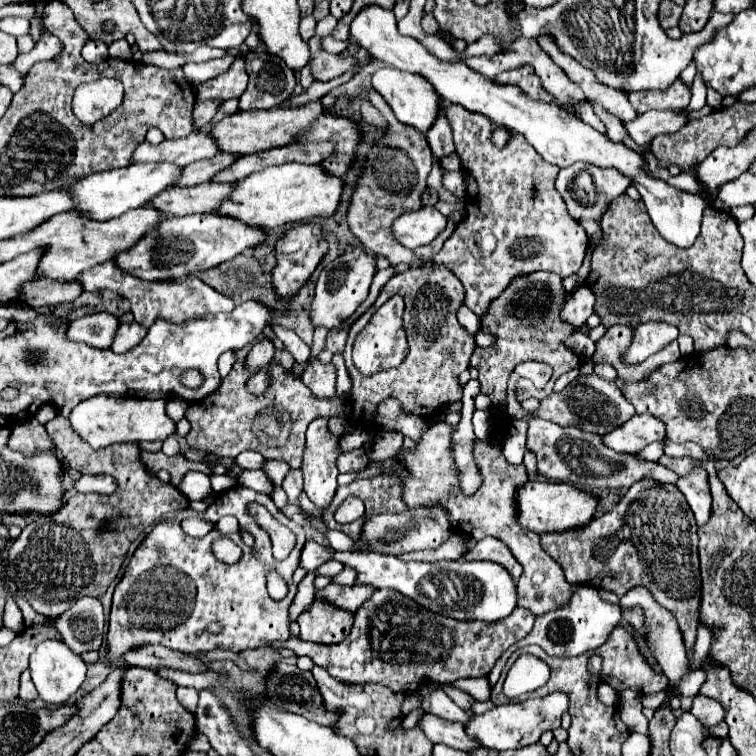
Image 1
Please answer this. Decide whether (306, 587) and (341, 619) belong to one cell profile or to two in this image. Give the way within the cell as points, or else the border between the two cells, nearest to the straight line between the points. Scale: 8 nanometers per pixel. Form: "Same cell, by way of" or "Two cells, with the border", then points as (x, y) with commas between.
Two cells, with the border (297, 621), (298, 616), (304, 610), (307, 610), (312, 605), (312, 602), (314, 602), (315, 597)

